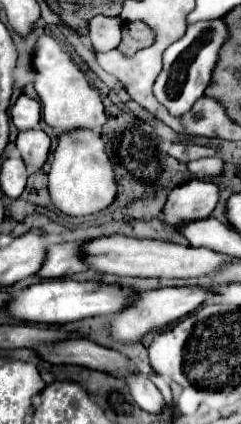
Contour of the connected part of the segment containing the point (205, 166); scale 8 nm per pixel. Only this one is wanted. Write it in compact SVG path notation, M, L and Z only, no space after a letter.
M210 157L210 159L198 159L198 161L192 161L188 163L188 171L194 175L194 177L216 177L222 173L222 159L220 157Z

